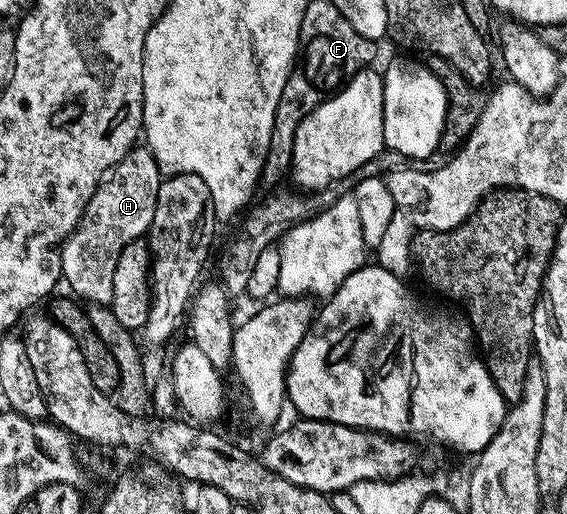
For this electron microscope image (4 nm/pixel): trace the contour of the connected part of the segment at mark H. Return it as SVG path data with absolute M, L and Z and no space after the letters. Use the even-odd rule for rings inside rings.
M146 146L132 148L125 154L125 158L121 158L121 162L100 180L93 198L89 198L85 206L79 225L75 227L71 237L63 243L63 280L72 288L70 291L80 301L87 304L110 305L113 298L113 270L117 270L117 258L121 258L121 250L125 250L129 242L148 235L153 222L153 210L157 206L157 190L160 183L159 167L150 148Z

